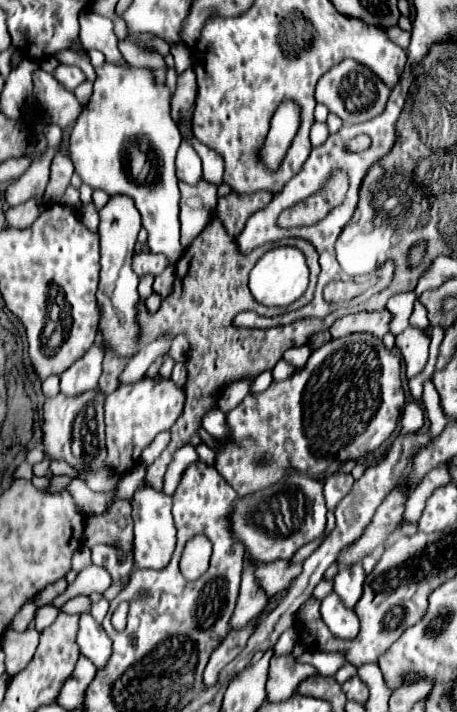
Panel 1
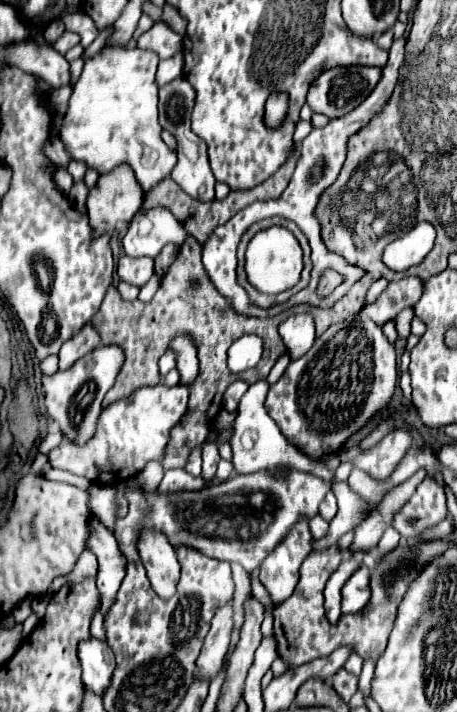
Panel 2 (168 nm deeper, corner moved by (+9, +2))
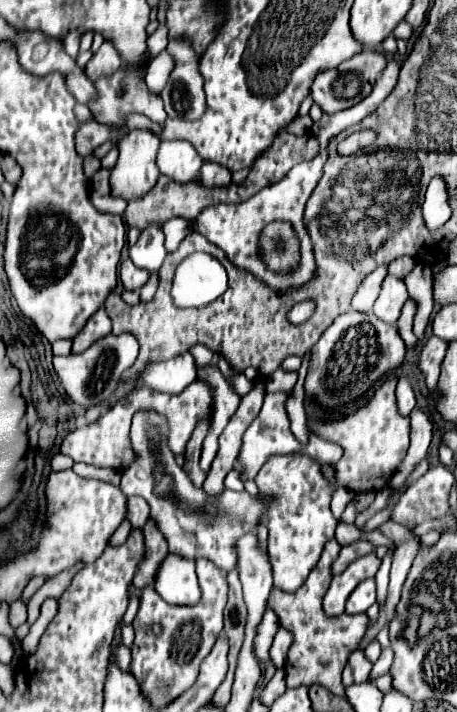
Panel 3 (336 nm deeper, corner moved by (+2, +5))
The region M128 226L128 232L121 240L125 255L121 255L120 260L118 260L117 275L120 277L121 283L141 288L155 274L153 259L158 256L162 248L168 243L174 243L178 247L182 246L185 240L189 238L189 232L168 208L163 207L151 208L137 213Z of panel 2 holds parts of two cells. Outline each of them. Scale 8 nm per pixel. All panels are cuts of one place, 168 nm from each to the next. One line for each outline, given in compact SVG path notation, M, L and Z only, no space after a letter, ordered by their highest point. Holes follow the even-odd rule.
M163 207L137 213L128 226L121 242L125 256L130 256L130 259L154 259L166 244L174 243L179 247L189 238L184 225Z
M121 255L117 263L117 275L121 283L141 288L155 274L154 260L148 257L130 259L130 256Z

